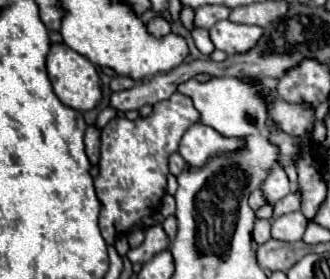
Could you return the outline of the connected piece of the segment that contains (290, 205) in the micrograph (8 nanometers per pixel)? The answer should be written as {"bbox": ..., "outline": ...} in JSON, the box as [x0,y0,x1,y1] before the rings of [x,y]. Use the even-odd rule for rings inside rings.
{"bbox":[273,190,301,218],"outline":[[[293,190],[289,196],[281,198],[277,204],[275,204],[275,212],[273,212],[273,218],[277,216],[283,216],[283,214],[289,214],[289,212],[295,212],[301,208],[301,190]]]}

